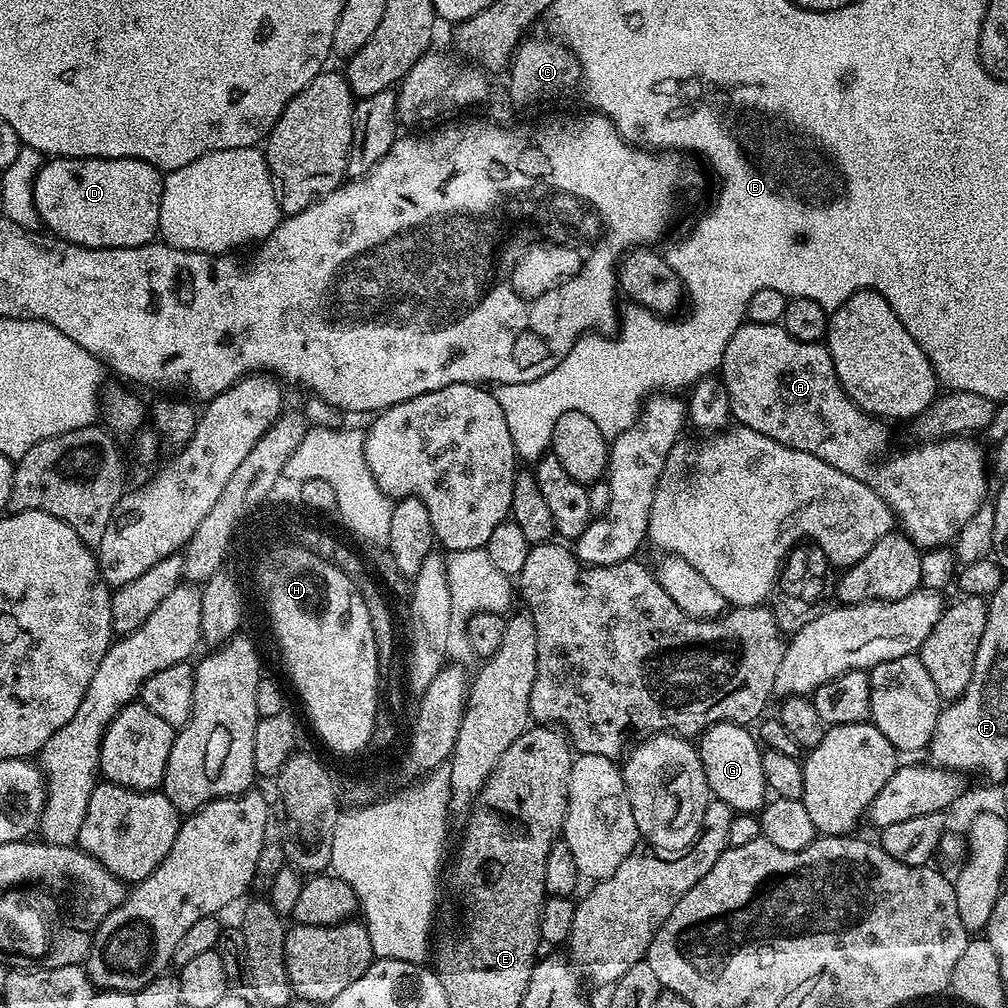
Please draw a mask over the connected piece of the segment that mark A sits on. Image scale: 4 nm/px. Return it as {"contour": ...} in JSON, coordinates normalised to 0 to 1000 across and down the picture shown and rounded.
{"contour":[[[739,319],[735,321],[734,326],[728,331],[728,335],[724,335],[724,339],[720,343],[718,354],[712,366],[712,373],[718,378],[718,385],[722,389],[722,408],[725,416],[731,422],[748,427],[752,431],[760,431],[760,435],[768,435],[768,438],[772,438],[776,442],[784,442],[788,446],[808,450],[808,454],[815,454],[815,458],[835,466],[835,470],[843,470],[843,474],[851,474],[851,478],[863,482],[885,504],[886,513],[891,517],[892,527],[914,546],[943,541],[954,526],[954,522],[958,522],[958,518],[962,518],[962,514],[966,514],[966,510],[970,510],[970,506],[977,503],[976,491],[980,488],[980,464],[976,461],[975,446],[964,438],[967,436],[960,433],[941,433],[939,437],[923,437],[909,442],[913,444],[901,444],[898,448],[893,448],[890,452],[885,452],[882,456],[877,456],[872,460],[873,451],[881,444],[882,422],[863,410],[857,409],[838,391],[837,385],[833,382],[831,371],[827,367],[827,359],[816,340],[792,339],[792,335],[784,335],[784,331],[780,331],[777,320],[747,321]]]}

